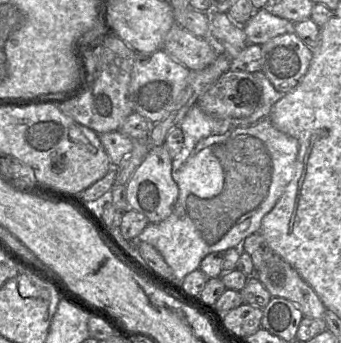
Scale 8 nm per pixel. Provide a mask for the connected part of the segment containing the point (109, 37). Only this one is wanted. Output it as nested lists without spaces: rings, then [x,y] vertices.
[[[108,31],[95,38],[85,58],[85,76],[78,90],[54,105],[77,123],[104,134],[119,130],[133,112],[129,100],[129,84],[136,52],[116,34]]]

